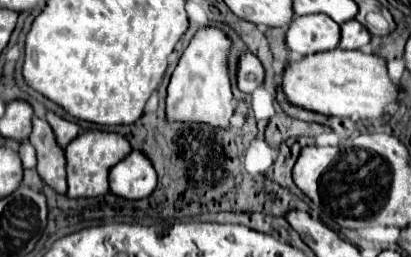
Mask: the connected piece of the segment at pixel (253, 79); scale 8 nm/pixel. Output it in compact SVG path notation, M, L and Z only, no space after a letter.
M242 53L238 59L238 73L236 83L238 89L244 93L252 93L264 79L264 67L252 53Z

